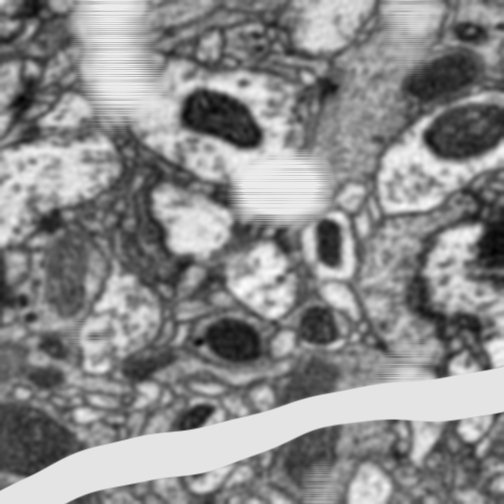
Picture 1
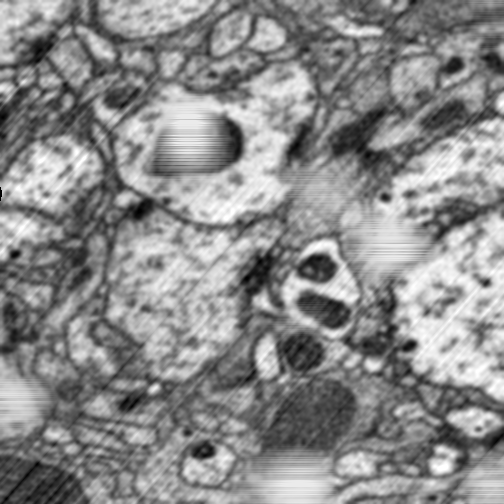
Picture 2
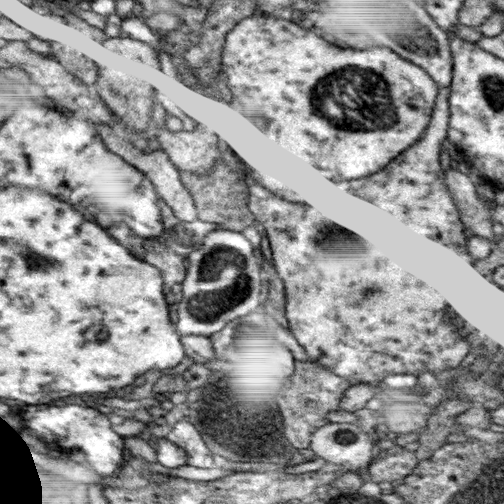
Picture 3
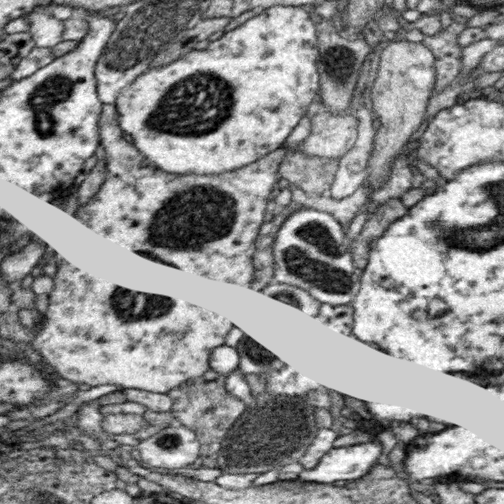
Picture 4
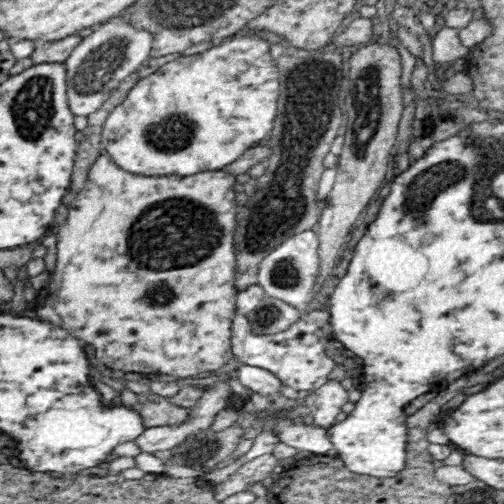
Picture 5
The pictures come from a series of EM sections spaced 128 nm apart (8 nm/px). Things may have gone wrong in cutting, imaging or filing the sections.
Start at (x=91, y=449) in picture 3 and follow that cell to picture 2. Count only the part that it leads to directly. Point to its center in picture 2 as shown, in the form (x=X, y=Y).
(x=467, y=422)

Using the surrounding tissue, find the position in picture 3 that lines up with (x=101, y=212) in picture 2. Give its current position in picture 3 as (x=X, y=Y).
(x=453, y=159)

